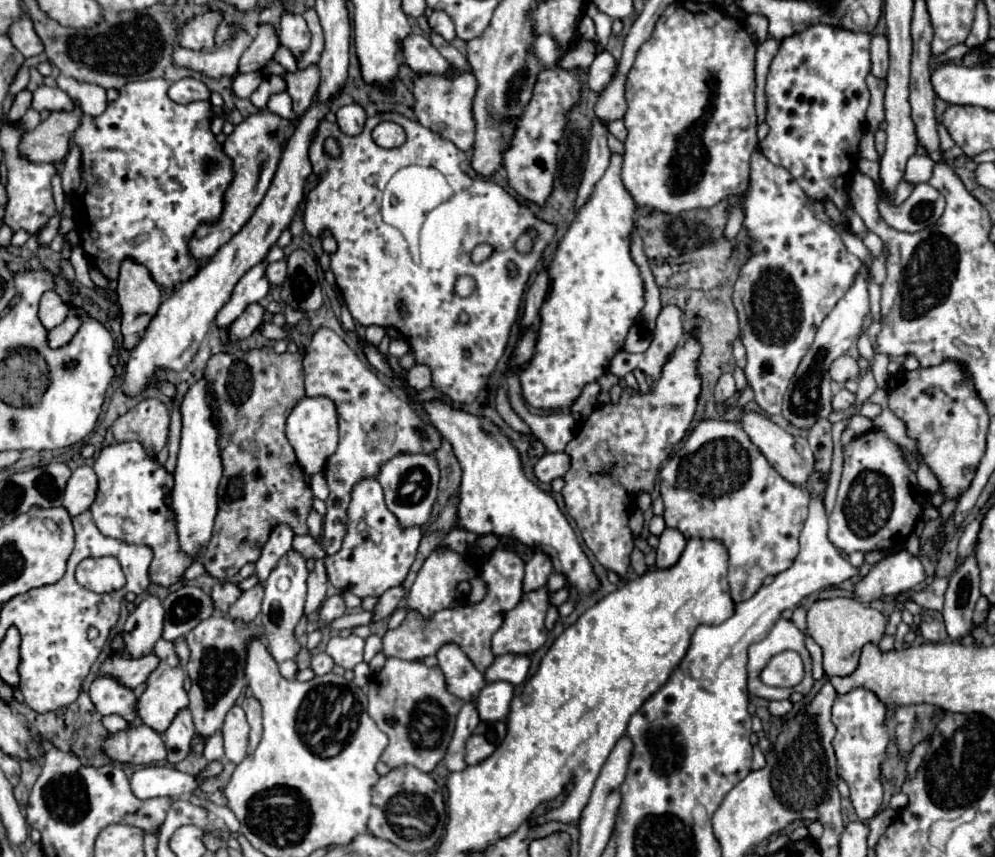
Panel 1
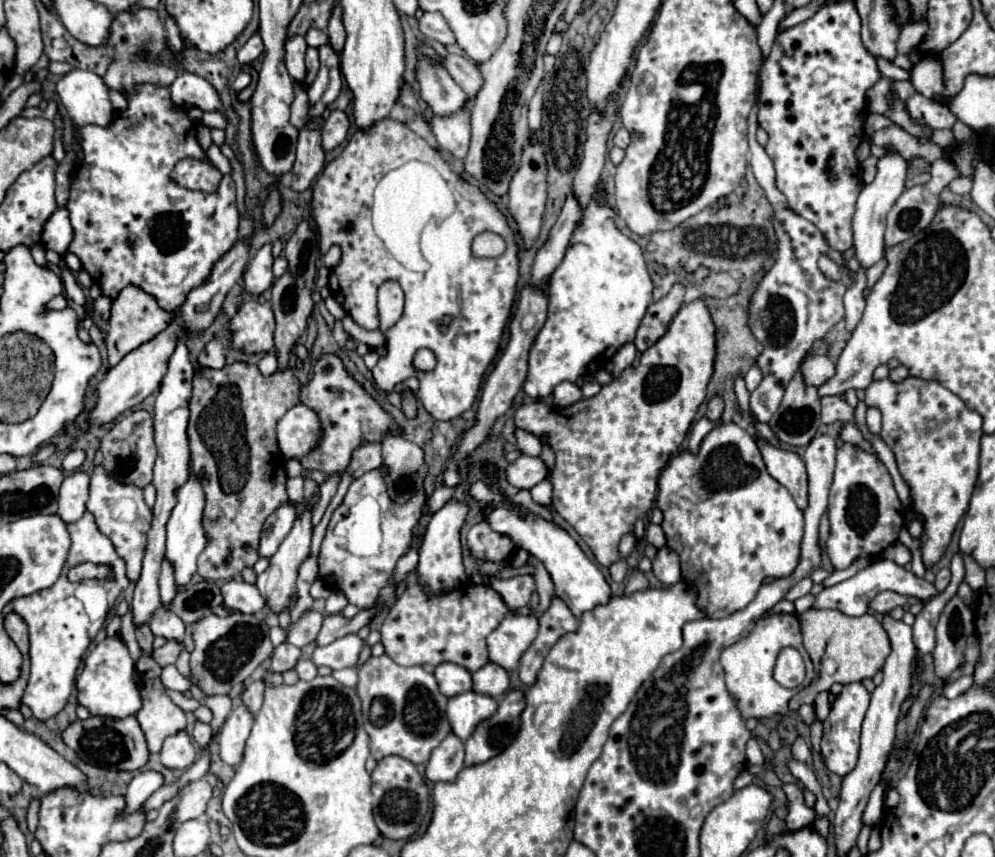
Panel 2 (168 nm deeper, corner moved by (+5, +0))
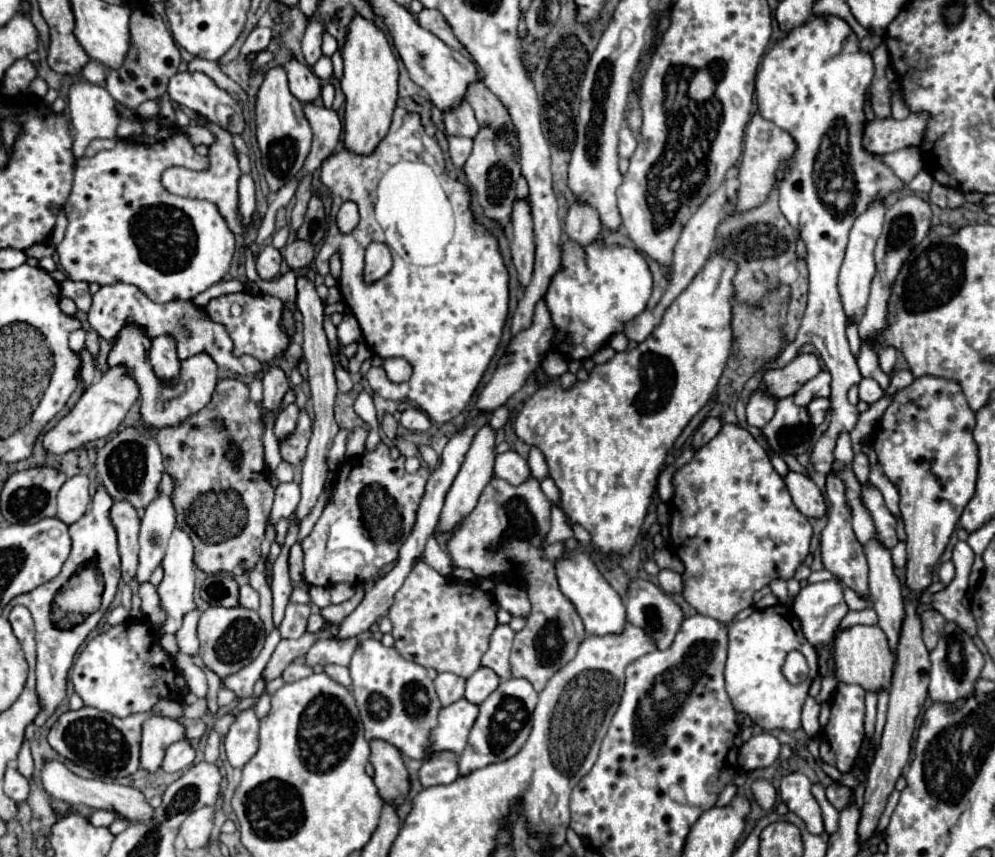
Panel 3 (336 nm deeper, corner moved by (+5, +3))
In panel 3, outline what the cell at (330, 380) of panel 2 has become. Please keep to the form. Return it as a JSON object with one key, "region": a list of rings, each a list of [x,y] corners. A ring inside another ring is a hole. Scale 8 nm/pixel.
{"region":[[[302,410],[294,432],[288,434],[284,440],[280,440],[282,460],[286,460],[290,464],[300,464],[300,460],[304,460],[304,452],[306,452],[310,434],[312,434],[312,422],[310,422],[306,410]]]}

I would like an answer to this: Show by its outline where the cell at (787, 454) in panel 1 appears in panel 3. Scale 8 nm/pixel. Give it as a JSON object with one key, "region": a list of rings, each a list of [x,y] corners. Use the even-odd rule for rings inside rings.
{"region":[[[788,472],[788,476],[784,480],[786,480],[786,486],[790,490],[790,496],[792,496],[796,508],[804,516],[822,518],[828,514],[828,506],[826,506],[826,500],[824,500],[820,488],[808,476]]]}

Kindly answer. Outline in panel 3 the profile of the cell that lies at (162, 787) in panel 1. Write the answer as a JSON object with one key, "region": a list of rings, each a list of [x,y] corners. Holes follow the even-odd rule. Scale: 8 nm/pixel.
{"region":[[[98,810],[98,812],[90,814],[88,822],[90,822],[92,826],[110,826],[116,818],[118,818],[116,812],[100,812],[100,810]]]}

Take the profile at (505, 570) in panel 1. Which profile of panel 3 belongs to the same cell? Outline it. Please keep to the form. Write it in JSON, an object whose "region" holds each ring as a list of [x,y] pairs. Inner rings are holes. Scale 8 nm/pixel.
{"region":[[[418,562],[408,574],[402,588],[394,594],[394,602],[390,606],[390,620],[394,624],[392,636],[396,640],[394,648],[408,660],[416,662],[424,668],[434,668],[436,672],[452,672],[456,676],[468,678],[480,668],[480,658],[488,650],[488,638],[496,628],[496,610],[498,604],[494,596],[482,592],[472,584],[456,584],[452,578],[440,576],[426,562]]]}

